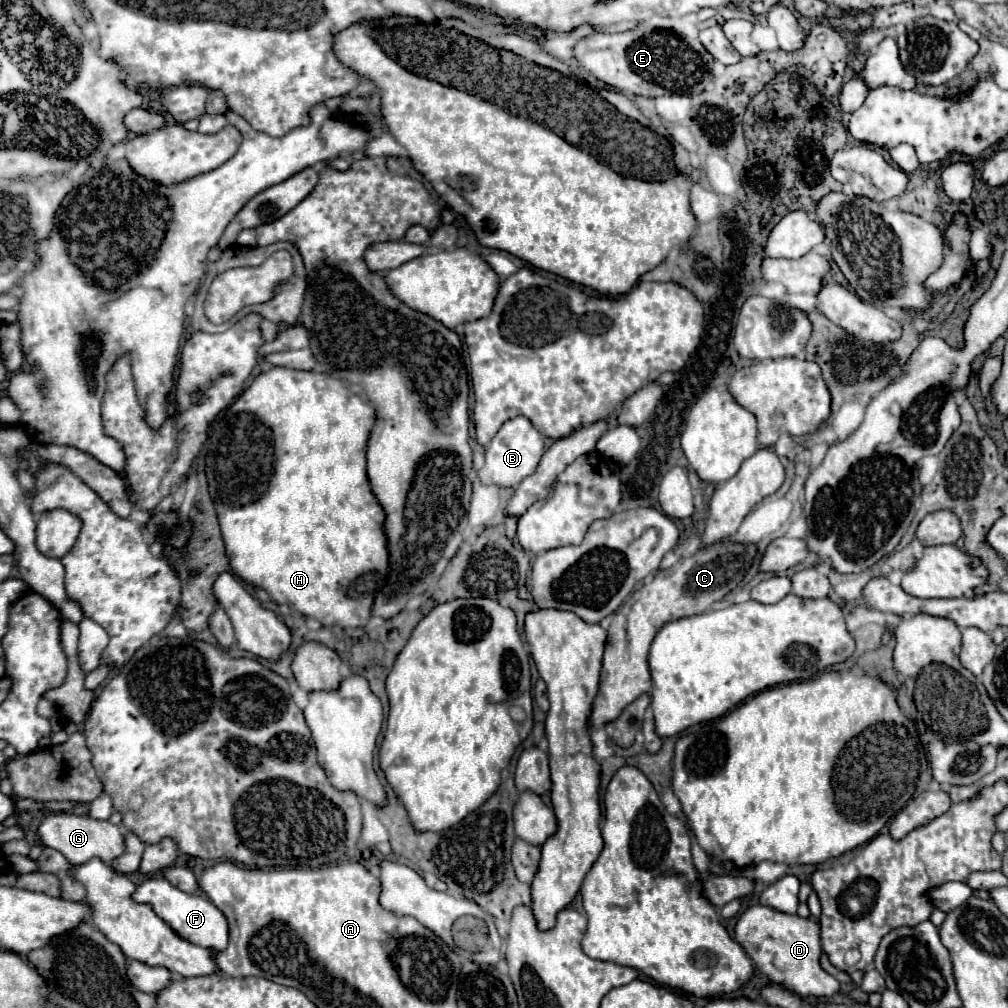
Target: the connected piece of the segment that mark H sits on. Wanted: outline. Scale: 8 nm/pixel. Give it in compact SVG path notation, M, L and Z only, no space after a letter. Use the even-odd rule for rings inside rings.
M272 368L268 372L262 372L254 378L250 388L236 398L236 402L226 408L210 428L210 440L208 440L208 456L206 456L206 476L208 476L208 488L210 496L214 500L220 530L224 534L226 554L230 558L232 570L246 582L254 586L262 586L270 598L276 604L286 604L300 612L302 616L310 616L320 620L322 626L342 626L342 628L356 628L366 626L370 620L370 610L374 604L374 592L378 590L378 580L388 576L390 570L390 550L388 550L388 538L384 532L386 512L378 504L370 482L366 474L366 442L370 436L370 430L374 426L376 412L374 406L364 402L358 394L352 394L340 380L330 378L328 374L318 372L300 372L292 368ZM370 574L374 576L372 582L358 584L358 578Z

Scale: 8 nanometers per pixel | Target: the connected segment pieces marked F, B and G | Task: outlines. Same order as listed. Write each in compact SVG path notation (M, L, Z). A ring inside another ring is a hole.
M154 876L154 878L148 878L142 884L138 884L132 898L138 904L150 904L152 910L156 912L156 916L162 918L184 940L188 940L196 946L202 946L202 948L212 948L212 950L224 950L228 946L228 922L226 922L224 914L220 914L220 910L216 910L216 906L212 906L212 902L208 902L208 898L182 892L182 890L174 888L162 876Z
M516 416L498 430L498 434L492 438L492 442L486 448L486 464L478 472L480 480L484 484L496 484L496 486L516 486L520 480L524 480L528 474L532 474L544 454L544 436L538 432L538 428L524 416Z
M48 812L44 816L44 820L40 822L40 826L38 826L38 836L40 836L44 846L54 848L60 854L64 854L64 858L70 864L84 864L94 856L100 858L102 862L110 864L114 858L118 858L124 852L124 836L120 834L120 828L110 824L110 822L94 820L90 816Z

